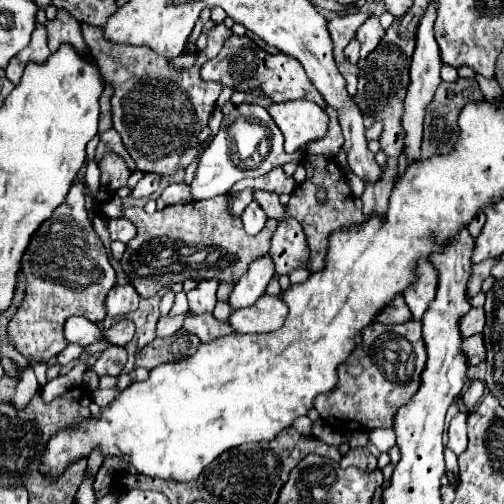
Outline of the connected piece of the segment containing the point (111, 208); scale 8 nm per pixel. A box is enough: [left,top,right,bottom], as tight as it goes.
[102,195,123,219]

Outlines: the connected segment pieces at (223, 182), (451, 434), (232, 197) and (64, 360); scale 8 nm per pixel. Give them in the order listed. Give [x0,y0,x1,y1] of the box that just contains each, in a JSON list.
[[190,104,294,200],[448,412,466,454],[228,190,254,216],[56,344,83,365]]

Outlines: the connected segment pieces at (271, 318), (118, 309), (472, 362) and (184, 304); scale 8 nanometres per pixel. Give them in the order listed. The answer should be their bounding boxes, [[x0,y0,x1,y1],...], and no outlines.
[[228,296,288,334],[106,284,140,318],[462,334,484,368],[170,292,188,316]]

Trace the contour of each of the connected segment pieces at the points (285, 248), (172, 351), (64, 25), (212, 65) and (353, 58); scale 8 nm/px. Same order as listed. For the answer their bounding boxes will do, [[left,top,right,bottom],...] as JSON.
[[270,220,308,276],[136,329,200,370],[46,10,90,58],[200,34,326,108],[344,38,360,64]]

